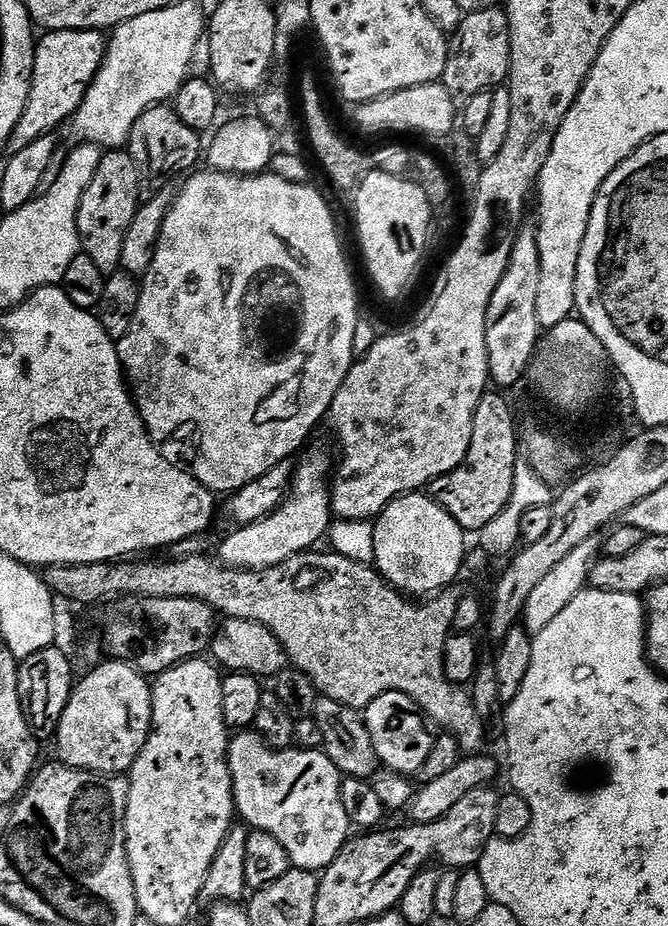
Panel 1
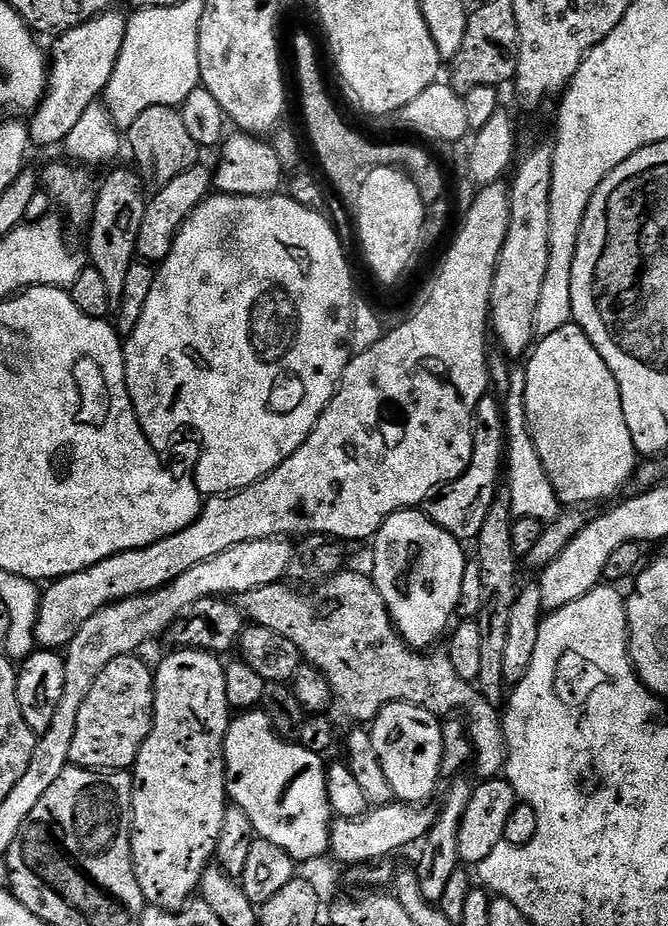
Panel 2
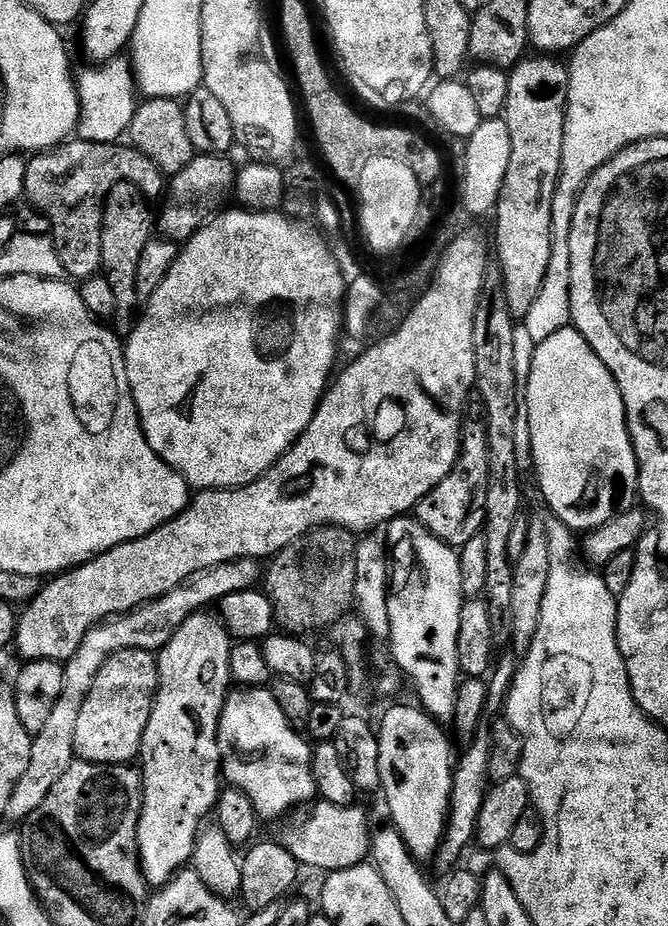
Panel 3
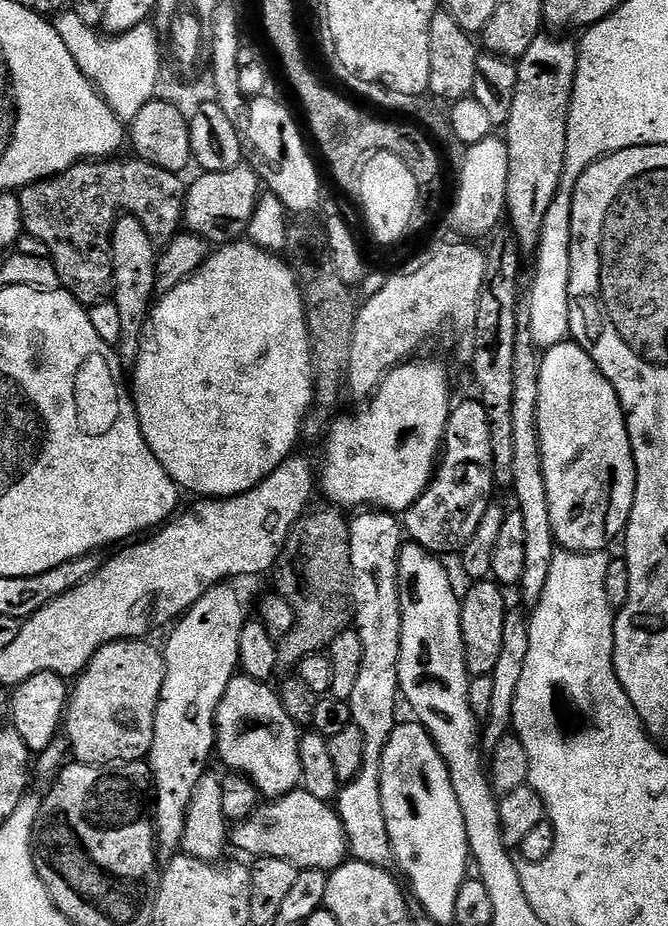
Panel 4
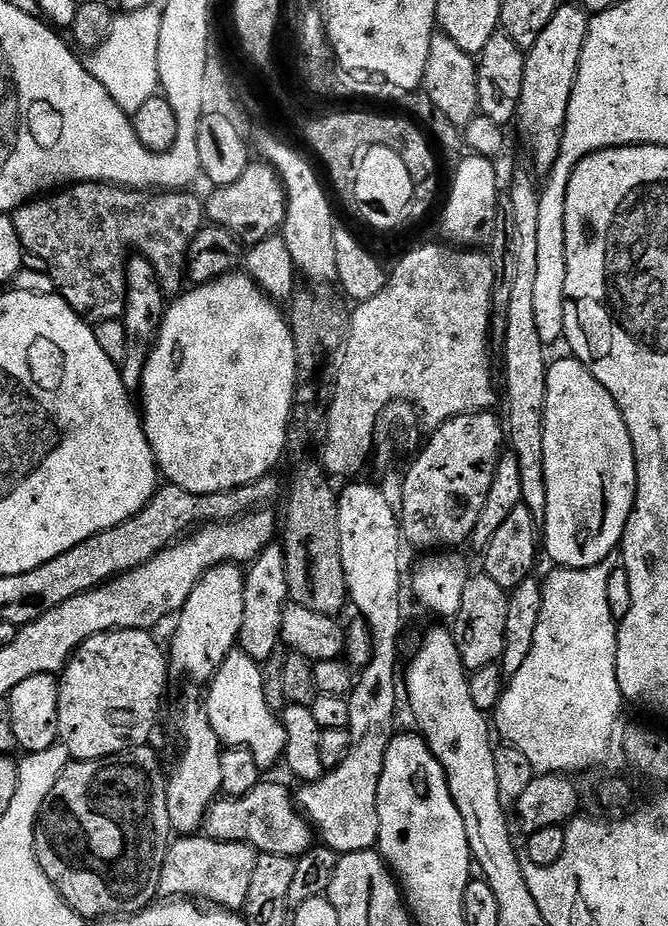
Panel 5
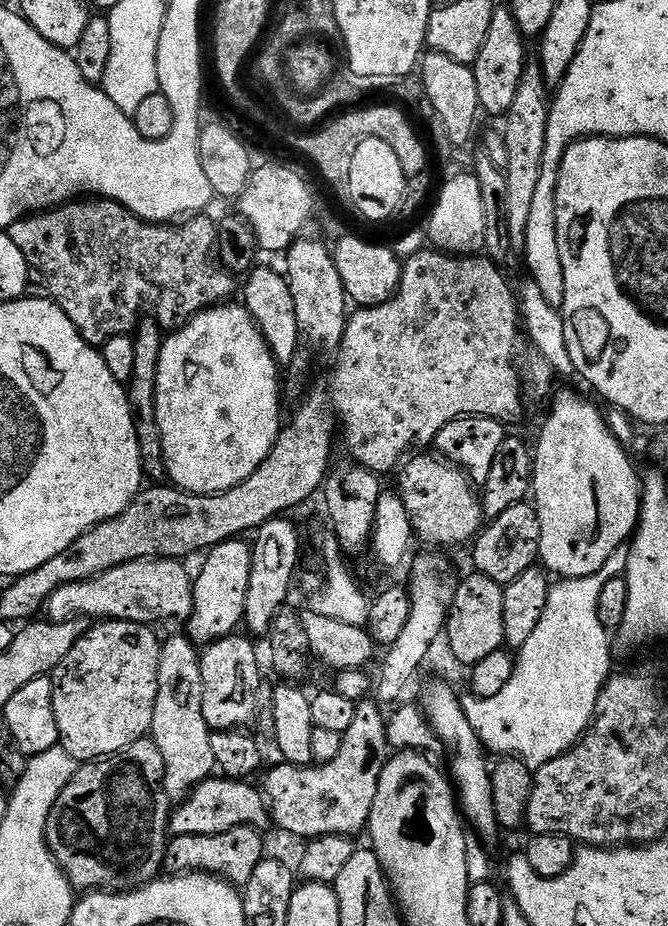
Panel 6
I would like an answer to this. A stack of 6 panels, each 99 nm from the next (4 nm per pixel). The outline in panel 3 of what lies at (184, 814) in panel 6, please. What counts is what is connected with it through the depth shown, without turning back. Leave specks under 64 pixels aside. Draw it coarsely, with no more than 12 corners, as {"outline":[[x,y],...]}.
{"outline":[[360,806],[293,811],[278,843],[327,874],[369,859]]}

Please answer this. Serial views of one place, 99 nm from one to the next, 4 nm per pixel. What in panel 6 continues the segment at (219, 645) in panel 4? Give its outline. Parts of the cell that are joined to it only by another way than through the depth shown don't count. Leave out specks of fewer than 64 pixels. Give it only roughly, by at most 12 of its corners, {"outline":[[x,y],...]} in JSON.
{"outline":[[252,544],[210,549],[186,635],[207,646],[243,625]]}

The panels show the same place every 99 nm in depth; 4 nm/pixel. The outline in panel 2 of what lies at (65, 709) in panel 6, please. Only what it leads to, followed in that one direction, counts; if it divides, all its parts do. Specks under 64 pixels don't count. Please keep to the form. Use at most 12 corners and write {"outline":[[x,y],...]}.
{"outline":[[116,654],[78,711],[70,761],[128,770],[152,729],[154,672]]}

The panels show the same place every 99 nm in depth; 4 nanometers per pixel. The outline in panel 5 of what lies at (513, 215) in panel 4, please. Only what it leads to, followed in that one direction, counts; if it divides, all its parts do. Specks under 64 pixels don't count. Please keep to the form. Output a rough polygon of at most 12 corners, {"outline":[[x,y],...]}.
{"outline":[[561,3],[524,57],[520,124],[549,173],[586,46],[589,13]]}

